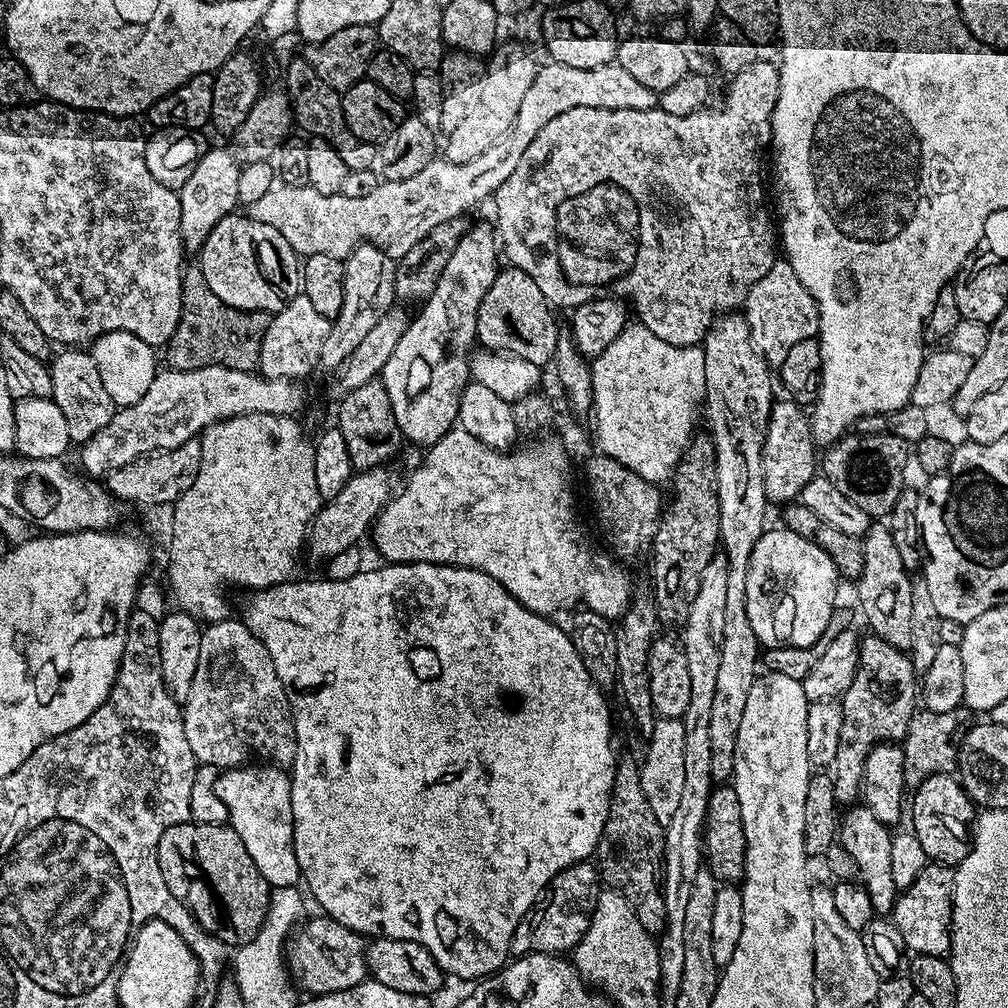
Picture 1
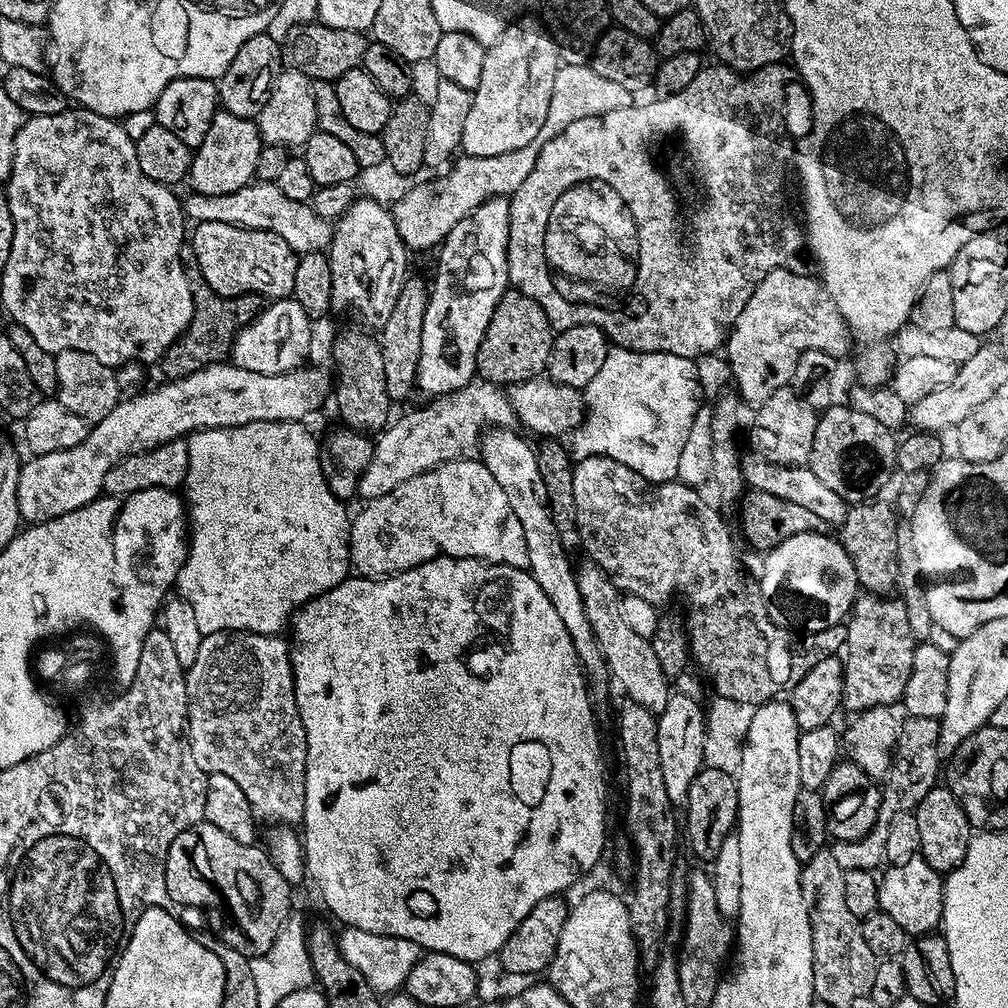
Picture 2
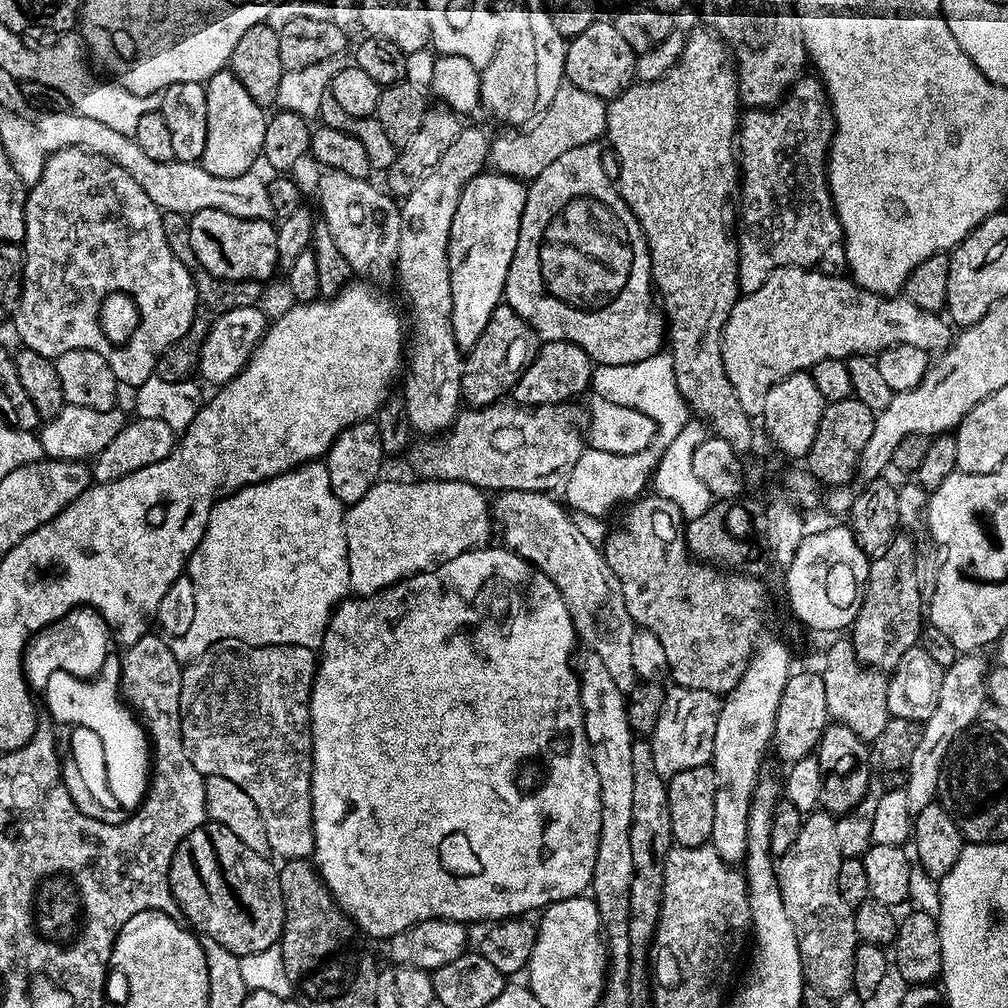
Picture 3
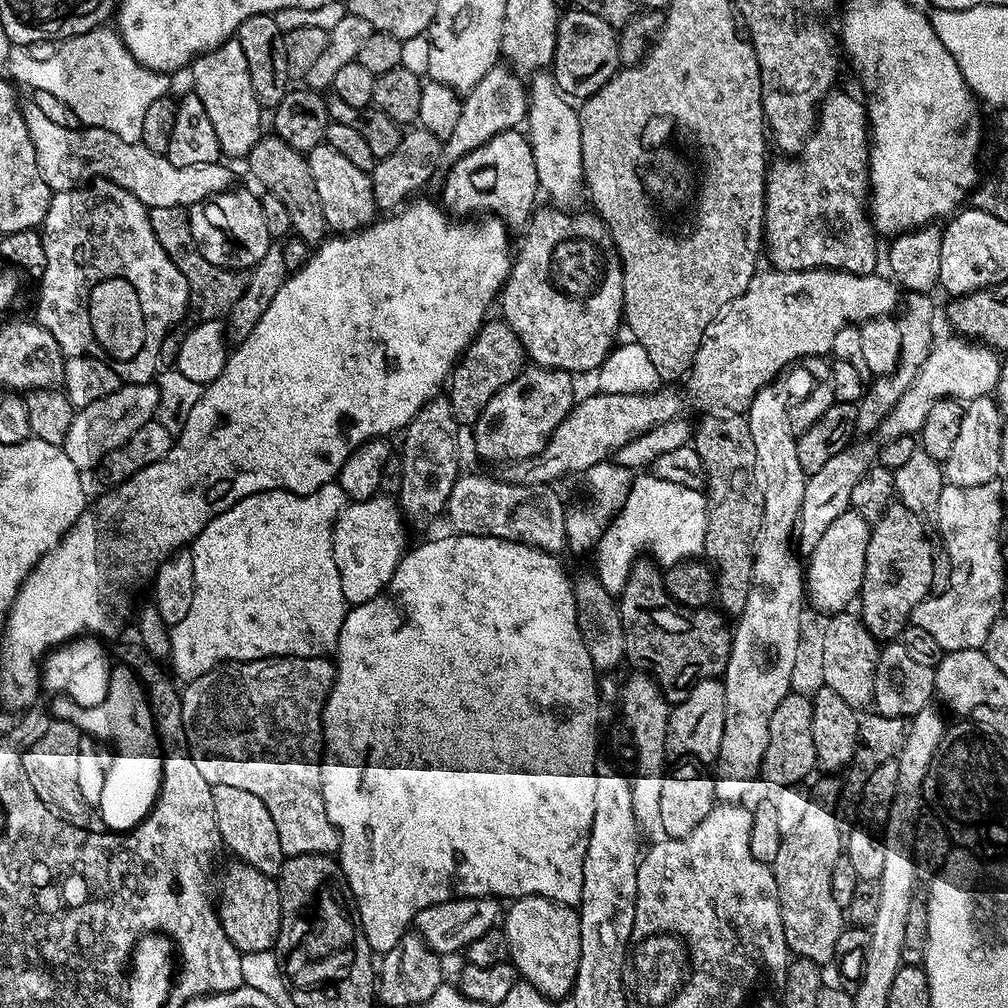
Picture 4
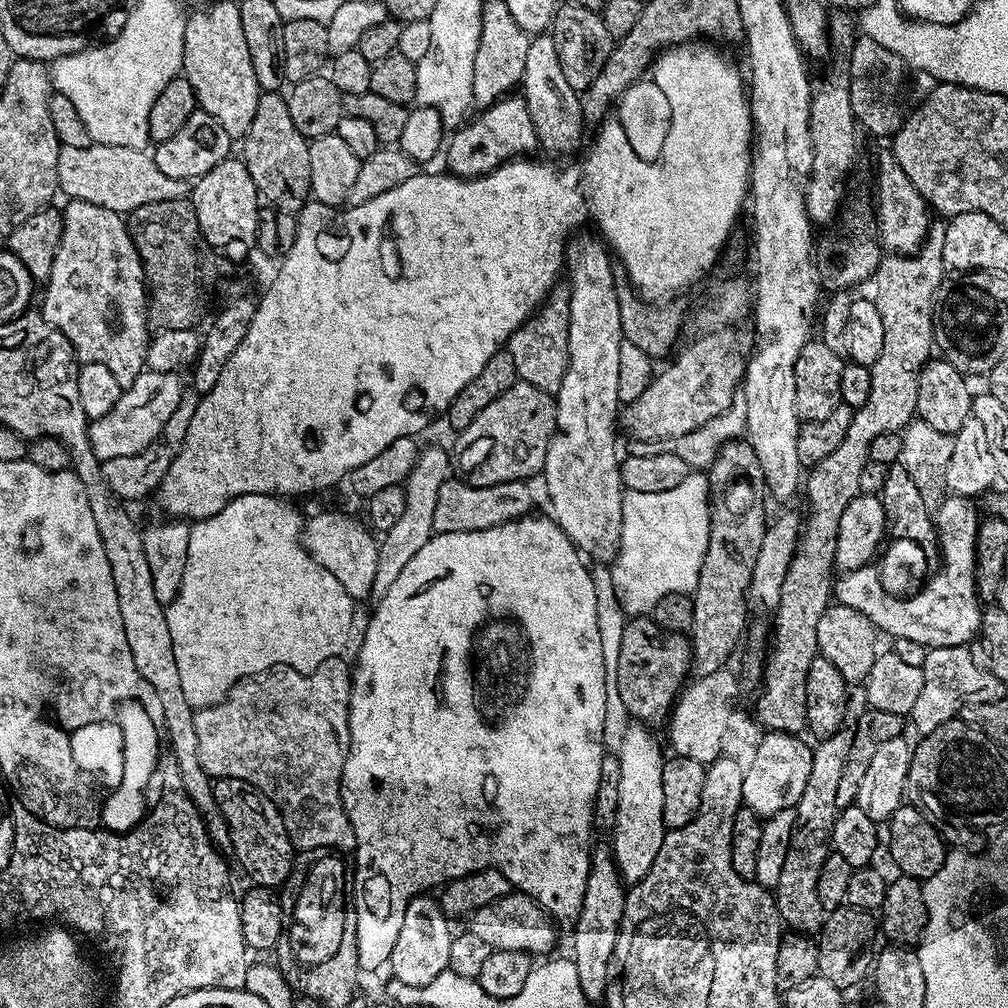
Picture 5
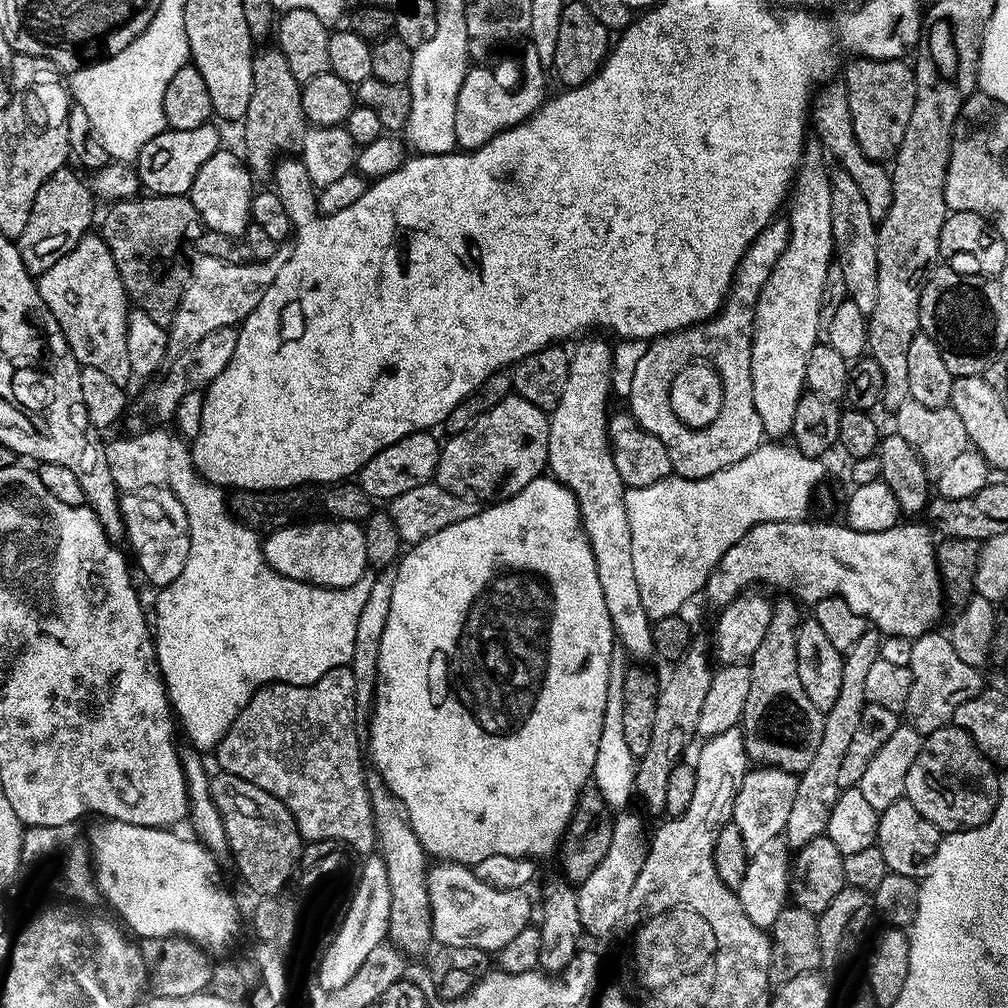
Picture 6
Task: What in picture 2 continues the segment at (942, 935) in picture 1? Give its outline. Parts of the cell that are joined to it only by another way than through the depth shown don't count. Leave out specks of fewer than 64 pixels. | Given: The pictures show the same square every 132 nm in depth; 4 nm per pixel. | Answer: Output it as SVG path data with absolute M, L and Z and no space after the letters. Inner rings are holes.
M919 854L911 856L901 864L885 867L883 872L879 877L879 911L890 914L890 918L894 918L894 922L898 922L898 926L902 926L902 930L906 930L909 937L935 933L941 927L944 918L945 877L936 872L934 866L927 864Z

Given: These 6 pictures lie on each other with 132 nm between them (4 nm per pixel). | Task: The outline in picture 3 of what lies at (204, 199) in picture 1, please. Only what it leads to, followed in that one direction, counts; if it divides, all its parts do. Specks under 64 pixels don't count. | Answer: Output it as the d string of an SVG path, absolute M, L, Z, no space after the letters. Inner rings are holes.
M231 70L214 73L204 84L206 90L206 150L198 163L211 176L234 178L253 171L255 160L261 159L266 138L268 116L238 82Z

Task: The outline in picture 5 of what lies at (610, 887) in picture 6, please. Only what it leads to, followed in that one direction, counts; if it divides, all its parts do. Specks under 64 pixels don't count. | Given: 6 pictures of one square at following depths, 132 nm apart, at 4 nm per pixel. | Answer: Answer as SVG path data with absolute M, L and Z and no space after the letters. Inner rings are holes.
M642 722L631 723L617 753L620 785L615 822L610 830L610 847L621 879L630 886L644 878L650 870L661 849L666 831L662 818L662 766L666 758L651 732L653 731Z

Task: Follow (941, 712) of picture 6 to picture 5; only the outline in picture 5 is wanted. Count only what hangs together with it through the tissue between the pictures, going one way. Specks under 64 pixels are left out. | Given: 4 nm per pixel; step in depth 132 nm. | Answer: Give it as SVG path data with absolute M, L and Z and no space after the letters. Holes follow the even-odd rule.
M967 647L927 649L923 670L922 690L919 691L918 702L914 702L914 710L910 713L911 727L913 724L920 731L921 737L930 735L946 721L957 719L966 706L1005 699L1005 681L994 678L994 674L986 674L986 670L982 670L982 666L974 662Z

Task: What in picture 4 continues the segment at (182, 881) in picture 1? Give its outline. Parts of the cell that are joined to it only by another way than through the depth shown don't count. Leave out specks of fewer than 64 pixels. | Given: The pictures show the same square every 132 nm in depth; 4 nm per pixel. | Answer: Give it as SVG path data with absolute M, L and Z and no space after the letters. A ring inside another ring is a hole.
M232 862L224 872L224 877L218 880L218 915L222 922L222 930L226 930L226 938L234 942L239 952L267 952L273 947L279 934L280 904L279 892L273 877L254 870L254 866Z

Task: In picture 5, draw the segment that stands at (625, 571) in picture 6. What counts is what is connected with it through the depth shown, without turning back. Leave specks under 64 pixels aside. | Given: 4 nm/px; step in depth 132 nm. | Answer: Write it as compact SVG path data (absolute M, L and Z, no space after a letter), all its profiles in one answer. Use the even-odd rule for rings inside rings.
M573 235L566 244L566 272L572 275L572 288L568 292L568 369L560 388L554 393L556 433L546 450L542 479L548 500L552 503L551 519L589 561L608 566L615 561L620 549L622 498L626 491L620 480L622 460L619 455L616 457L618 413L622 408L618 398L618 354L620 344L625 340L620 313L621 289L616 288L616 276L612 273L613 257L603 239L595 235L580 235Z

